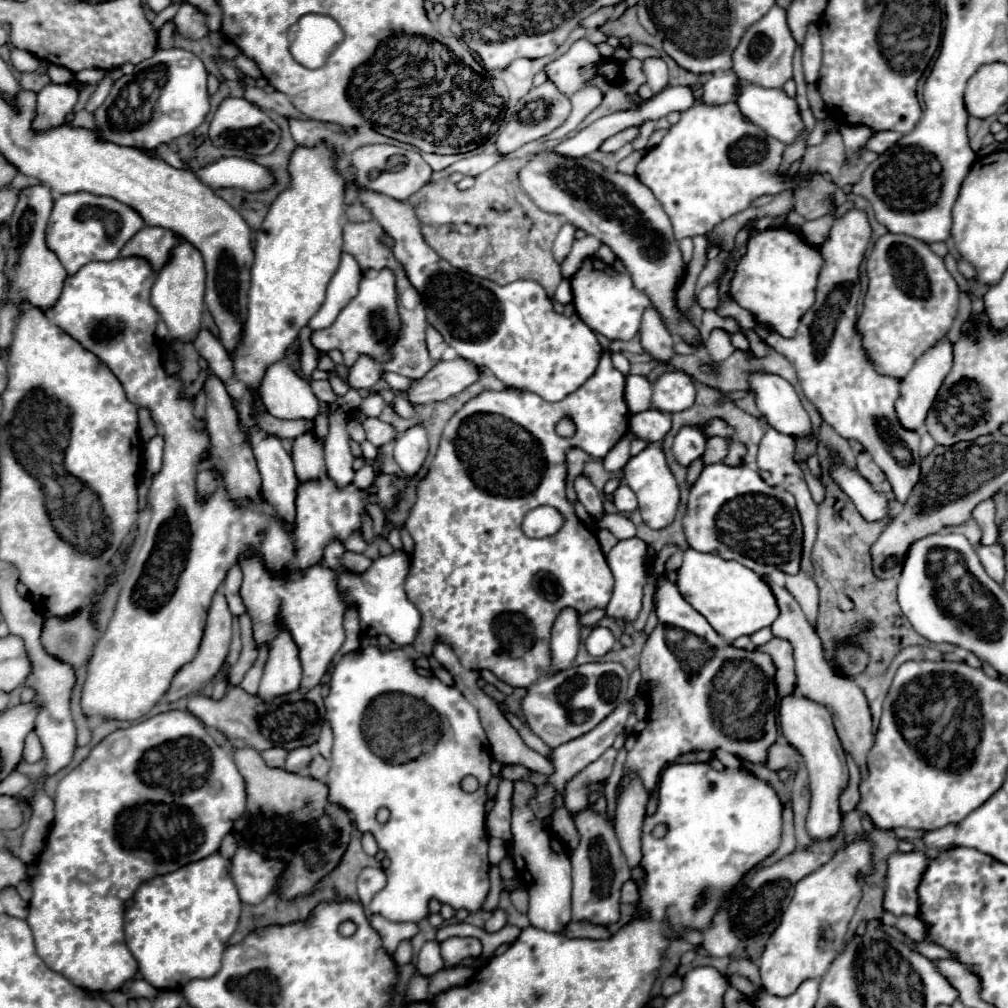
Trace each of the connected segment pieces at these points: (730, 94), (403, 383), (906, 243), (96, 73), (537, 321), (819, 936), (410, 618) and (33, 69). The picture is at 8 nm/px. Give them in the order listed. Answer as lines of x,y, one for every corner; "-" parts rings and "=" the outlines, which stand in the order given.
735,74
727,76
713,76
709,82
705,82
705,104
725,104
735,102
735,86
739,84
739,78
=
385,372
381,378
391,386
391,390
393,390
393,392
405,392
405,390
409,388
409,380
407,380
407,378
401,378
399,374
=
893,232
883,234
875,242
867,258
867,278
869,278
869,286
863,300
863,312
857,320
857,332
861,336
863,350
867,352
867,360
875,366
879,374
905,378
913,368
915,360
923,356
939,340
943,340
949,328
953,326
953,320
957,316
957,300
959,300
957,282
947,272
943,258
933,254
925,242
=
81,70
75,74
75,78
79,82
89,82
89,84
97,84
97,80
105,74
105,70
=
361,192
359,200
373,212
375,220
383,226
385,234
391,236
393,254
405,266
411,284
421,294
429,324
441,332
445,342
451,348
455,348
461,358
473,362
479,368
489,368
507,388
535,392
549,402
557,402
567,394
575,392
595,372
601,354
601,346
595,338
595,332
589,326
585,326
577,314
557,314
541,284
517,280
509,286
497,286
491,280
477,278
459,268
453,268
449,262
439,258
437,252
425,242
421,234
421,222
415,214
415,208
409,202
399,202
377,192
=
837,840
833,848
835,856
831,862
797,882
791,904
783,912
777,928
769,934
765,950
759,956
761,982
769,994
785,996
807,978
823,978
843,944
849,920
861,898
857,878
861,872
871,870
871,854
865,840
847,846
=
397,550
389,556
381,556
373,562
373,566
365,574
343,572
339,574
339,590
347,602
357,604
361,630
367,636
389,636
399,646
409,646
415,642
421,626
419,610
407,600
405,594
405,578
409,572
409,554
405,550
=
11,50
11,64
19,70
19,72
29,72
29,74
43,74
47,72
47,66
41,64
37,58
33,58
33,54
25,52
25,50

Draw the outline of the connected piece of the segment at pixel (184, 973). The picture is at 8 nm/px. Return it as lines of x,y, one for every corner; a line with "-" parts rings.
219,852
209,858
181,866
175,872
155,876
143,882
125,912
125,940
139,964
141,976
157,990
181,990
189,980
211,978
221,968
221,958
231,934
237,928
241,900
231,876
231,860

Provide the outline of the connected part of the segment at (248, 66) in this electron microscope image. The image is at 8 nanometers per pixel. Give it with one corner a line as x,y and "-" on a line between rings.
239,54
239,56
234,58
234,62
236,68
244,76
251,78
259,78
259,76
261,76
261,72
259,72
259,68
257,68
257,65
244,54

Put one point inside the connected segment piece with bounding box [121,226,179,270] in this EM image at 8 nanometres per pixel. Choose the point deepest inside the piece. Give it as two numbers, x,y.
153,244

